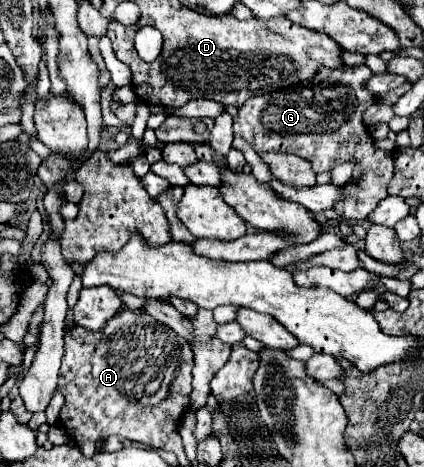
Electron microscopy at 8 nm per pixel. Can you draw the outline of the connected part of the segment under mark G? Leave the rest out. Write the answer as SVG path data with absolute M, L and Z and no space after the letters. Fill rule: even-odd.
M339 66L339 68L319 68L317 74L309 80L303 80L291 88L277 90L271 94L255 96L249 98L245 106L239 108L239 116L235 118L233 130L235 134L241 134L255 152L285 152L285 154L295 154L307 162L311 162L311 168L315 174L333 170L337 164L343 162L355 162L351 180L347 186L341 186L341 196L333 204L333 210L343 218L343 220L355 220L363 222L373 208L387 198L387 184L393 176L394 162L393 154L373 146L373 138L363 126L363 112L371 104L373 96L365 92L365 80L369 80L373 72L365 66Z

